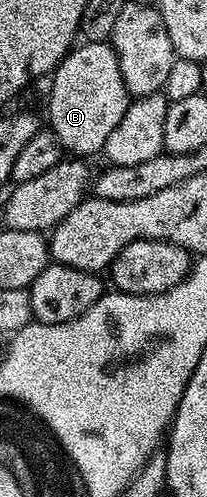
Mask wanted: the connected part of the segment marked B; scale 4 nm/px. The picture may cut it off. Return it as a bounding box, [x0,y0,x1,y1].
[46,41,132,155]

